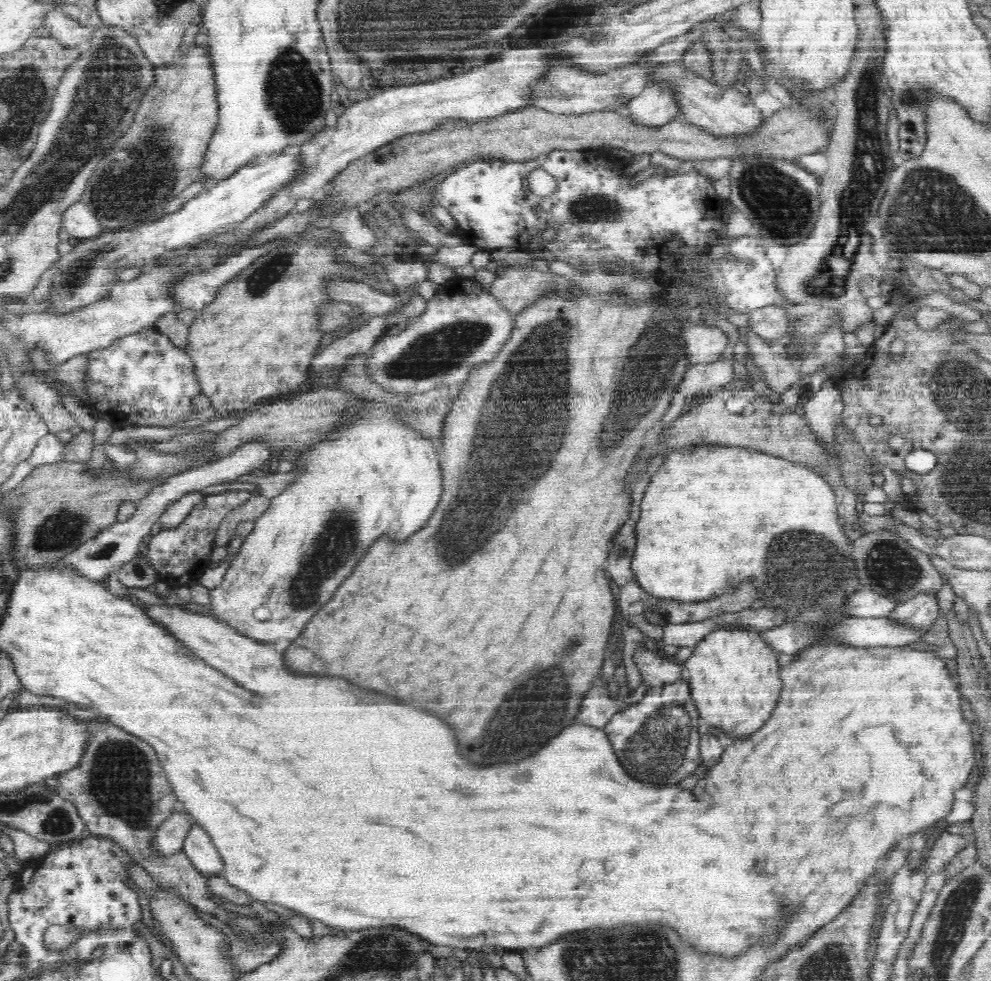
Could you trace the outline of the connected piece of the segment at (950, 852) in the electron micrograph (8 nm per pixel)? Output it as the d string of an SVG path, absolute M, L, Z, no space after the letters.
M944 831L929 845L928 860L925 862L925 873L932 874L950 862L957 852L966 846L967 840L960 834Z

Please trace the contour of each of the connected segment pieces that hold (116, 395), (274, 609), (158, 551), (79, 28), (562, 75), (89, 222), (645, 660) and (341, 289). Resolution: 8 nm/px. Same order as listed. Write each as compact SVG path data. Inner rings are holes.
M147 327L143 330L137 331L133 334L128 334L127 336L122 336L116 338L110 346L106 346L105 348L90 350L90 352L86 352L84 355L84 374L82 374L82 378L76 382L76 384L68 384L51 374L46 374L46 378L48 378L49 384L54 384L54 391L58 393L58 397L62 397L59 394L64 394L64 399L67 399L66 396L70 396L70 398L74 398L78 404L82 405L84 408L88 408L90 410L90 414L95 418L96 422L98 421L106 421L112 428L116 429L125 429L125 428L138 428L138 427L148 427L148 426L176 426L176 424L182 424L182 422L186 422L187 420L192 420L195 417L195 414L198 414L198 408L194 408L194 404L192 404L192 400L196 398L196 396L200 396L203 393L198 375L196 374L196 367L194 364L194 360L192 357L185 351L185 349L178 348L178 346L174 346L172 342L170 342L170 338L161 334L156 327Z
M357 356L342 368L339 375L340 388L360 394L360 397L368 401L376 401L378 404L359 421L352 423L347 429L338 431L329 438L329 441L321 442L314 447L314 450L301 456L301 459L307 462L307 471L298 477L294 486L273 497L270 506L255 520L251 533L244 538L242 547L233 558L220 584L209 590L209 614L226 623L238 634L262 645L270 644L268 647L274 648L278 638L284 637L292 641L298 637L304 630L306 622L334 596L336 588L354 572L362 556L368 552L368 548L372 548L376 540L384 536L388 536L396 544L406 540L416 530L426 526L426 522L430 520L430 516L434 514L440 502L444 490L442 472L440 472L438 456L432 448L432 441L404 428L400 421L392 417L392 413L388 413L385 403L406 405L412 409L432 409L450 402L449 388L442 387L412 397L384 393L360 373L363 356ZM396 486L404 488L398 490L400 496L394 496ZM260 607L270 610L270 617L267 620L258 620L254 616L256 608Z
M227 490L220 494L206 495L188 516L172 529L155 529L147 538L150 564L157 570L158 578L167 584L186 585L188 577L194 576L192 565L208 563L215 546L216 530L222 519L235 508L242 506L254 494L248 490Z
M54 7L46 8L42 12L42 25L46 25L50 29L50 35L60 38L62 44L74 44L80 47L85 46L90 29L78 24L78 22L66 16L61 10Z
M692 29L681 36L667 40L646 54L642 60L626 64L608 74L590 75L567 68L567 66L556 66L552 70L552 74L547 76L545 83L537 90L537 97L533 100L533 105L560 114L580 114L580 112L592 110L612 111L614 108L624 108L624 105L642 92L642 88L652 80L658 70L672 66L673 63L681 63L688 46L692 42L696 42L700 36L701 32L698 29Z
M81 200L64 210L61 224L71 237L78 239L94 238L105 231L96 215Z
M639 644L632 654L632 660L636 668L640 670L640 677L646 686L659 687L670 682L674 682L684 668L670 657L658 656L656 652L652 652Z
M334 282L328 285L328 291L332 299L344 302L348 305L357 306L364 315L372 318L390 314L392 310L400 308L399 296L388 296L376 292L364 284L353 284L352 282Z

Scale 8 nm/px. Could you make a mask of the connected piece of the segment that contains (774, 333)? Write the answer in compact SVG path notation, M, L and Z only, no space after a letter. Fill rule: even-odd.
M772 304L760 309L755 309L744 315L748 317L748 329L764 340L773 342L776 339L785 336L789 332L790 324L788 323L786 312L778 304Z

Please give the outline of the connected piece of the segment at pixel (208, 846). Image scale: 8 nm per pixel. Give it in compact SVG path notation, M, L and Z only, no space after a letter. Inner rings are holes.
M199 825L188 831L183 849L192 864L206 877L221 876L225 862L214 846L212 837Z

